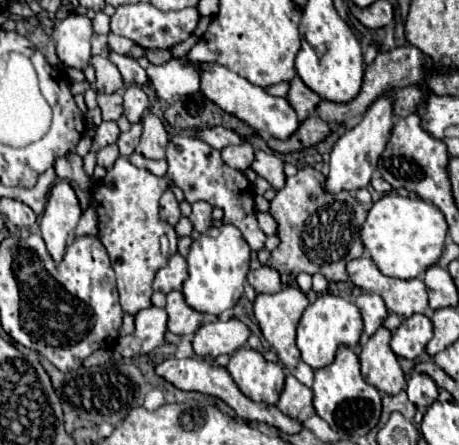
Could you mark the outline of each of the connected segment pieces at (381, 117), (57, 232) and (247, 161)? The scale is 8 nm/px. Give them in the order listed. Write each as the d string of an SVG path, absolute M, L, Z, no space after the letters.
M377 98L373 102L373 106L367 110L367 114L363 116L363 120L347 130L333 146L331 150L331 158L329 158L329 174L325 180L325 190L331 194L337 194L341 190L347 192L355 192L361 190L369 184L371 174L377 166L377 160L389 140L391 134L391 126L393 126L393 112L391 112L391 98Z
M59 180L51 188L51 198L47 200L47 206L39 224L41 236L55 262L63 258L69 232L77 228L79 218L81 218L81 208L73 186L67 180Z
M249 142L245 144L239 144L239 146L227 146L221 150L221 156L223 156L223 162L235 170L245 170L251 166L251 160L253 160L253 148Z

